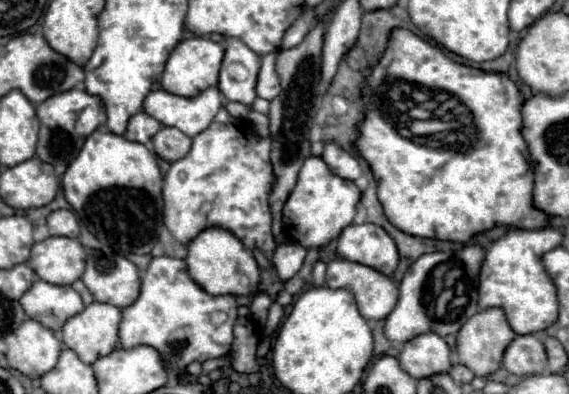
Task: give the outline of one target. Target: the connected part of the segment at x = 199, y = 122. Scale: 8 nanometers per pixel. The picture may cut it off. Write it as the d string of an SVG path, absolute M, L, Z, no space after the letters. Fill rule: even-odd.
M206 86L196 98L182 98L166 90L154 90L144 100L144 112L164 126L174 126L186 136L196 136L210 126L222 106L218 88Z

